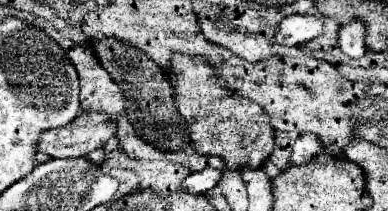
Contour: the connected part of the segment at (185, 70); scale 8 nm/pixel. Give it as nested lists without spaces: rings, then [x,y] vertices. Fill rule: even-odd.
[[[176,54],[174,62],[176,74],[172,82],[176,88],[176,108],[188,122],[194,150],[204,156],[220,156],[230,172],[260,168],[274,150],[274,130],[268,114],[244,96],[230,96],[224,90],[224,82],[214,76],[214,70],[204,60]]]

